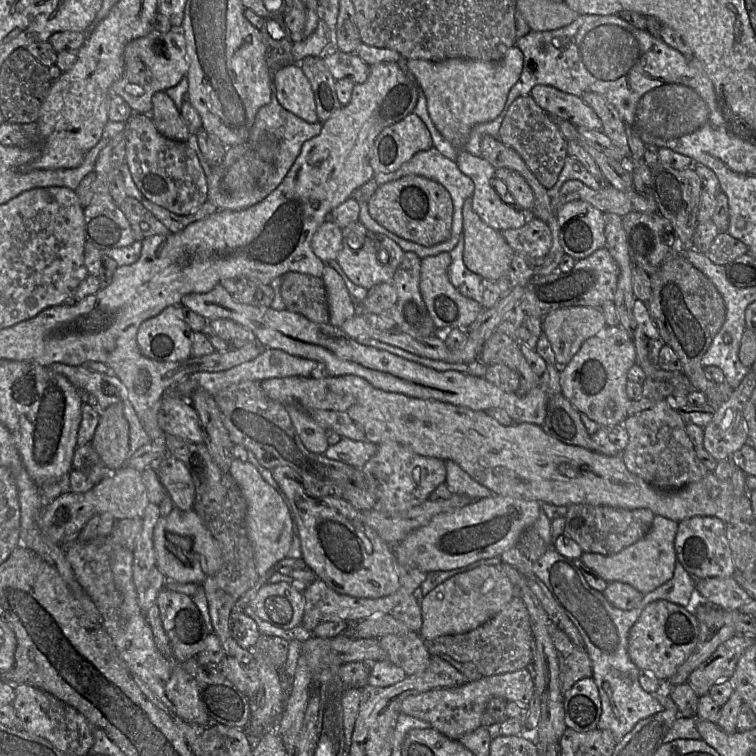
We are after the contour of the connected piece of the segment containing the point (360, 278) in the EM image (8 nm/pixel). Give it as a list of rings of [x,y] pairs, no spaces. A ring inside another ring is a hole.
[[[362,223],[351,224],[346,227],[343,230],[343,236],[343,247],[336,261],[353,283],[370,289],[377,284],[388,282],[393,278],[396,269],[405,255],[405,251],[396,242],[384,234],[368,230]],[[353,241],[360,241],[363,244],[361,249],[350,247]]]

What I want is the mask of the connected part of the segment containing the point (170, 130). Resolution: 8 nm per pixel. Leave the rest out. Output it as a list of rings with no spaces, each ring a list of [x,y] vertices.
[[[165,91],[156,92],[152,96],[152,110],[149,115],[163,136],[176,141],[188,140],[188,127],[174,101]]]

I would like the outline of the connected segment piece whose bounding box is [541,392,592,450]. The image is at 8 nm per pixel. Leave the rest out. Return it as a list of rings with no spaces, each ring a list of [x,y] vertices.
[[[561,392],[549,398],[541,427],[548,435],[565,444],[592,450],[592,435],[587,432],[580,412]]]

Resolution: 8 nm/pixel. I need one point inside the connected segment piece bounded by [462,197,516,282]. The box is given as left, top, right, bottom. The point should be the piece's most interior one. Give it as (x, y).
(486, 252)

